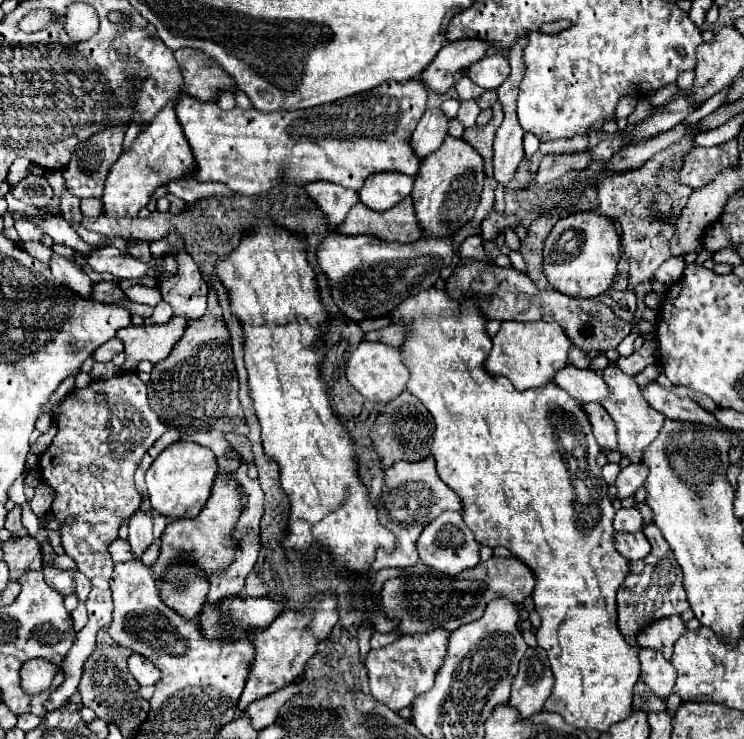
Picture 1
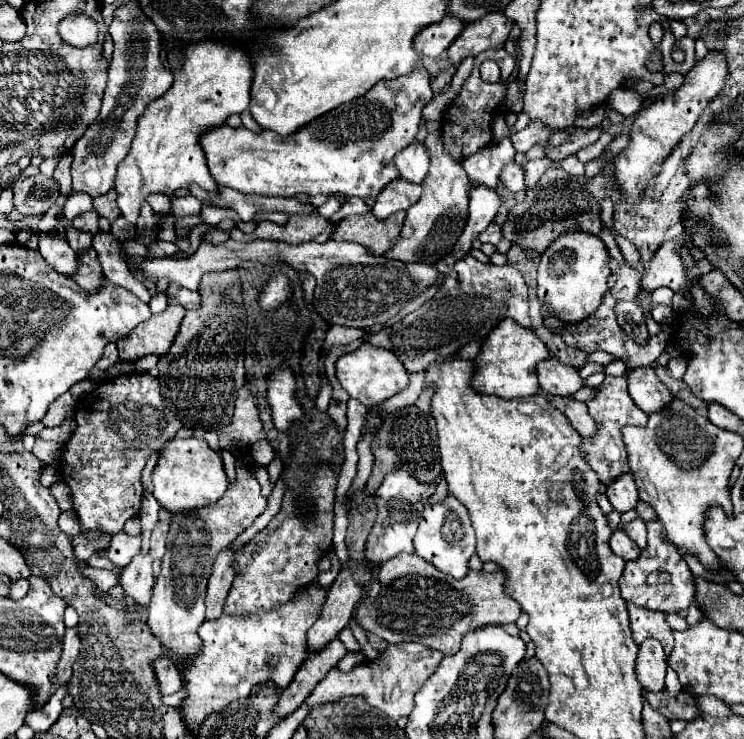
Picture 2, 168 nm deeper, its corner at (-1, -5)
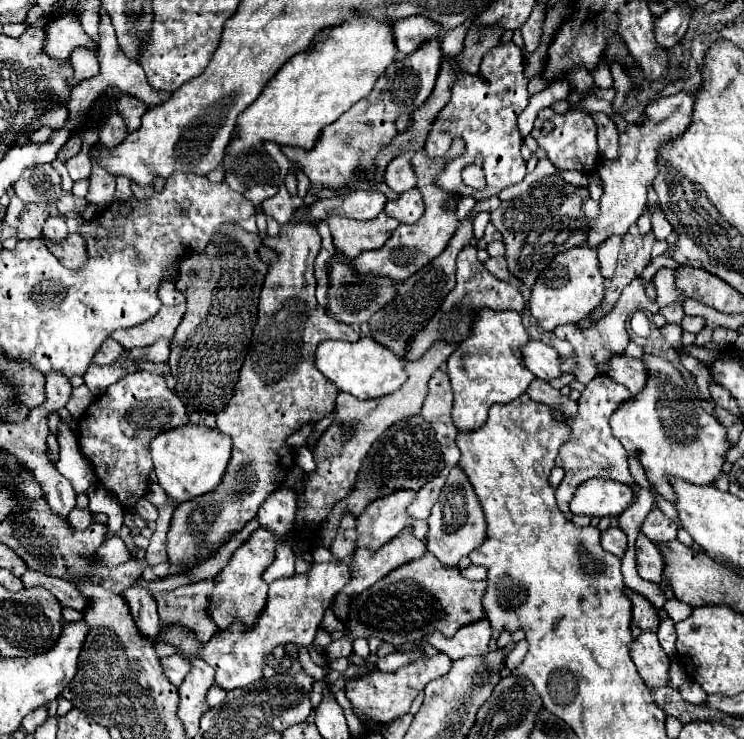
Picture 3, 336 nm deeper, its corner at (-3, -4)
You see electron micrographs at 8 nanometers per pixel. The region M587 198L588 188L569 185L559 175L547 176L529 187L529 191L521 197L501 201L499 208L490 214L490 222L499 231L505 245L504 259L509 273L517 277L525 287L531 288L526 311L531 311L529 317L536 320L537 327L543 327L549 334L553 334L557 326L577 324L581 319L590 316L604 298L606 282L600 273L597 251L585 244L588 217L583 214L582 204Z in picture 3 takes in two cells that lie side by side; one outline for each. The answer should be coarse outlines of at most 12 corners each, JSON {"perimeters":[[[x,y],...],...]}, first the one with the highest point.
{"perimeters":[[[547,176],[490,214],[532,288],[585,244],[588,188]],[[596,249],[560,253],[532,285],[526,311],[553,334],[601,305]]]}

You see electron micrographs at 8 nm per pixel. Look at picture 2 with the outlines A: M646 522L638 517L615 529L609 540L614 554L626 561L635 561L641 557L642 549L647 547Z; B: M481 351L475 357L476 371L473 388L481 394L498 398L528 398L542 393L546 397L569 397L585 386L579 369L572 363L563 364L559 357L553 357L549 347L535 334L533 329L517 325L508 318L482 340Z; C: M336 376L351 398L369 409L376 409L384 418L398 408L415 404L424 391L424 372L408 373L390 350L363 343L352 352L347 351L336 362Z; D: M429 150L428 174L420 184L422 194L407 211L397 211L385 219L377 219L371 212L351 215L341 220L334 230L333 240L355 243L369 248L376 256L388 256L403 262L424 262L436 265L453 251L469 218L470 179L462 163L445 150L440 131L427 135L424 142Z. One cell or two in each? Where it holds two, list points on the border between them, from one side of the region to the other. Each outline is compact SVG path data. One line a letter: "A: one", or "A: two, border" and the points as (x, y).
A: two, border (621, 528), (631, 539), (641, 549)
B: two, border (553, 357), (544, 359), (537, 365), (536, 374), (540, 392)
C: two, border (410, 373), (407, 385), (382, 401), (375, 408)
D: two, border (406, 211), (398, 238), (384, 254)

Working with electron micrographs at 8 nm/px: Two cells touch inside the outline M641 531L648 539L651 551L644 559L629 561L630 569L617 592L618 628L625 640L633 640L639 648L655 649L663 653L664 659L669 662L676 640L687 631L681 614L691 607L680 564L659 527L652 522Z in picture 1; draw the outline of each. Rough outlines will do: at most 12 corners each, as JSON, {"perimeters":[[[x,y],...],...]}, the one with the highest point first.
{"perimeters":[[[654,522],[651,545],[617,592],[632,641],[651,621],[690,609],[683,574]],[[681,615],[661,617],[633,643],[655,649],[669,662],[676,640],[687,631]]]}

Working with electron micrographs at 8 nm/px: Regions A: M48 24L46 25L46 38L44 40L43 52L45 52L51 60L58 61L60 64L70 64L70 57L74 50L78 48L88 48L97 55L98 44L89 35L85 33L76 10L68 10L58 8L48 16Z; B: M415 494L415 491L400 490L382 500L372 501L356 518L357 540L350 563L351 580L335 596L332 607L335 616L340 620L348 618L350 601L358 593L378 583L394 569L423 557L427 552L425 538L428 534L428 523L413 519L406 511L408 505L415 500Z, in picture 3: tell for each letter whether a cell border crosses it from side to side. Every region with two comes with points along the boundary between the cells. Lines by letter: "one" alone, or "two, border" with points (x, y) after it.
A: one
B: two, border (424, 539), (418, 537), (407, 525), (379, 548), (370, 549), (360, 546), (356, 548)

